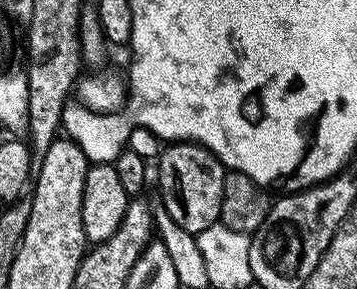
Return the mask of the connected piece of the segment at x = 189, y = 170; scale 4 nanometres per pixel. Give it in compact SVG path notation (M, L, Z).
M171 141L160 150L159 185L157 191L164 199L169 217L191 235L200 235L209 225L219 222L221 193L225 189L225 170L221 160L208 147L199 143Z

